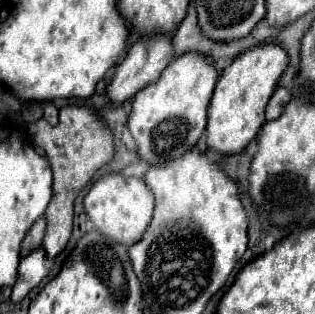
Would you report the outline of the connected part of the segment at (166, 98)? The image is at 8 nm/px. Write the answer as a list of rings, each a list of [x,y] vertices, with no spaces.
[[[189,52],[175,58],[161,74],[157,82],[145,86],[133,98],[133,110],[127,120],[127,128],[131,130],[137,142],[137,154],[149,166],[163,166],[173,158],[179,158],[187,150],[191,150],[207,124],[207,106],[211,100],[211,92],[217,82],[217,72],[209,58]]]

